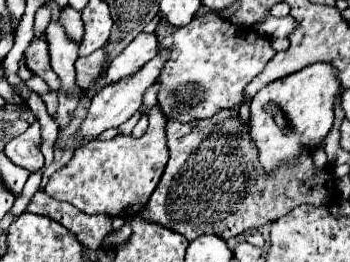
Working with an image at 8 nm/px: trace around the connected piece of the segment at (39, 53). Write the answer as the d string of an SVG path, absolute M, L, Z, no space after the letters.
M35 38L35 40L29 44L29 48L25 50L23 58L25 58L25 64L27 64L37 76L41 76L41 78L49 84L51 90L57 90L57 86L59 86L59 76L57 76L57 74L53 72L53 68L51 68L51 62L49 62L49 46L47 46L45 40Z

